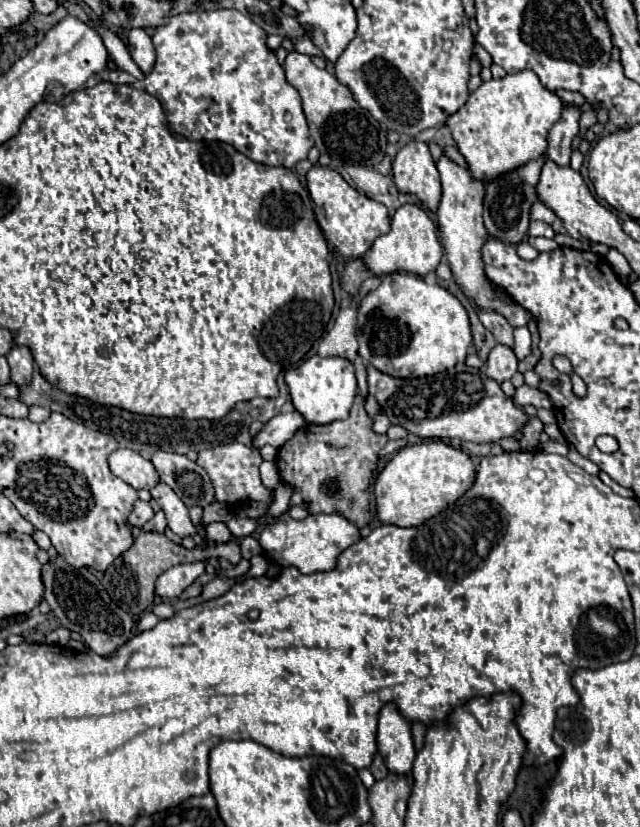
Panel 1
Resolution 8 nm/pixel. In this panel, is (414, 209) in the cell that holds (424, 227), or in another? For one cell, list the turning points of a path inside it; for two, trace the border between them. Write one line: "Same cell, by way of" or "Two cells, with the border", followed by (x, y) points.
Same cell, by way of (418, 218)

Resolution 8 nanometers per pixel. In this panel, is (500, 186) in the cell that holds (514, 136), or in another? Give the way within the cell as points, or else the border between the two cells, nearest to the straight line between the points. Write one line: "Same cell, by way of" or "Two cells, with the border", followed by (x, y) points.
Two cells, with the border (484, 181), (492, 181), (496, 176), (510, 172), (514, 168), (519, 168), (530, 160), (538, 159), (542, 154), (546, 153)

